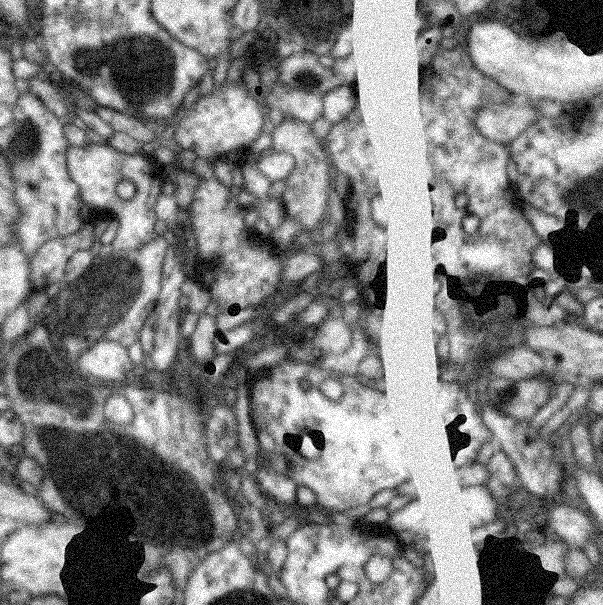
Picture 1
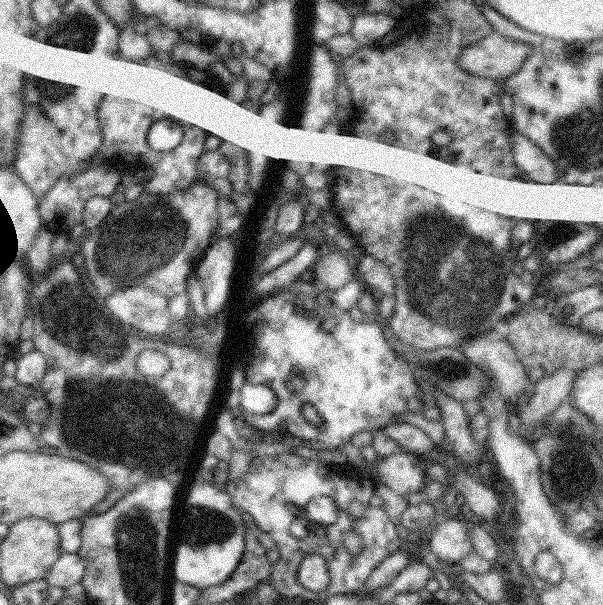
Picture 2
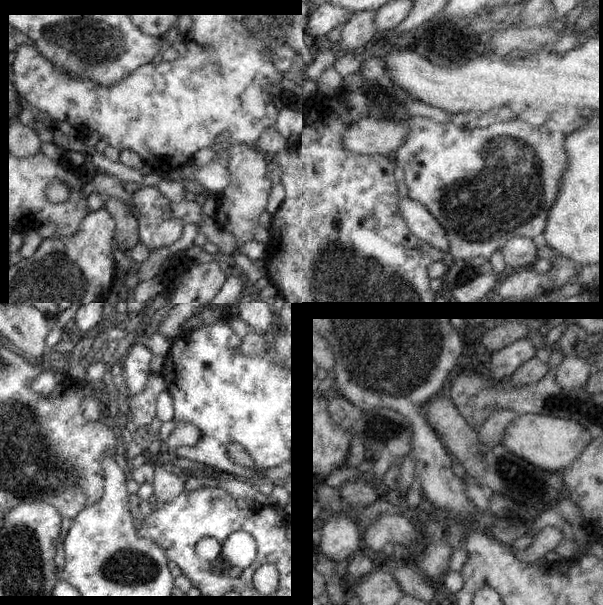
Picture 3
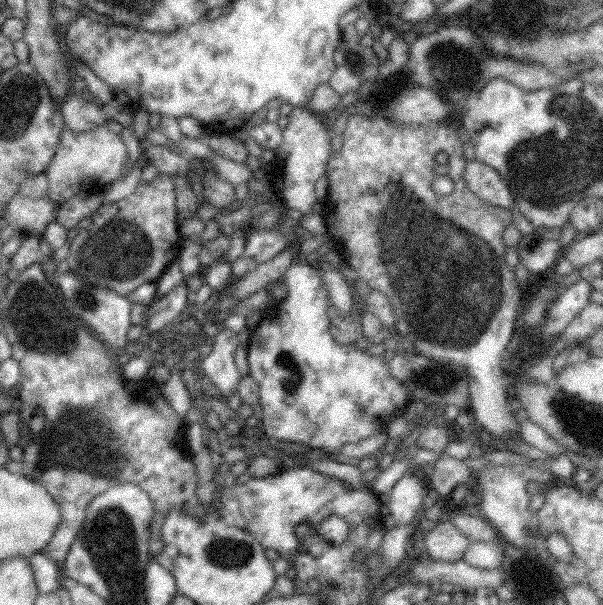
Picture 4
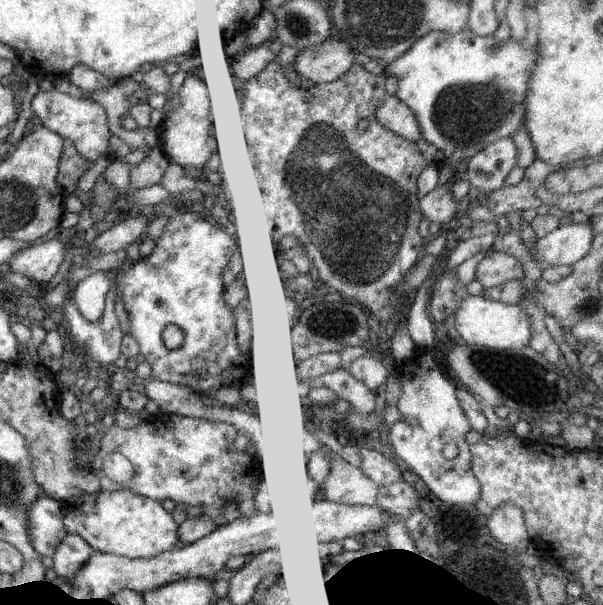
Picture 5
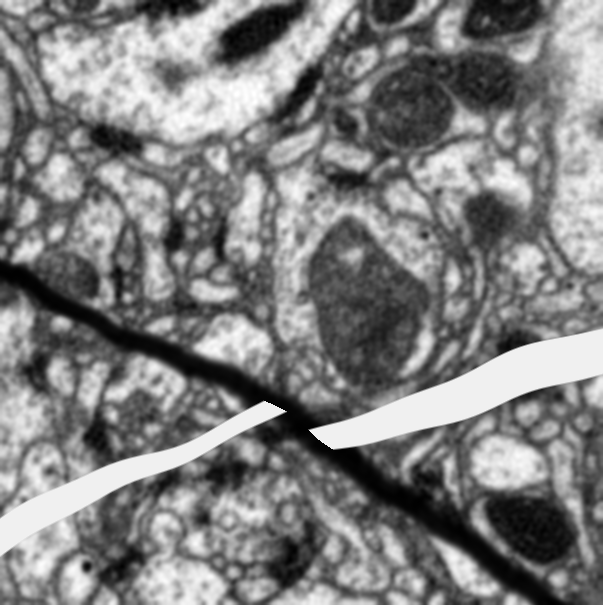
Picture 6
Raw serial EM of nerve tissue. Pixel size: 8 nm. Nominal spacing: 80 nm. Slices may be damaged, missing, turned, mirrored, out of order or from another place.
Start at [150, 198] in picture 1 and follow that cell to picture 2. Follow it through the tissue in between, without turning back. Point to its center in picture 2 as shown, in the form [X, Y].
[125, 115]

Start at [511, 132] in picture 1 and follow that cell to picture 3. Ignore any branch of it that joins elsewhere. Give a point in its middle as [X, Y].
[366, 136]

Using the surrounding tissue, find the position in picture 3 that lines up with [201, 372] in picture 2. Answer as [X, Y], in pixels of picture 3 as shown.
[83, 392]

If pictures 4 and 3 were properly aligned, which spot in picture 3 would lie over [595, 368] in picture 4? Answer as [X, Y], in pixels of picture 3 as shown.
[528, 423]

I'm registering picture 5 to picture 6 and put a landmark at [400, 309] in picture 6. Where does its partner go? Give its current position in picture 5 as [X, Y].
[377, 213]

